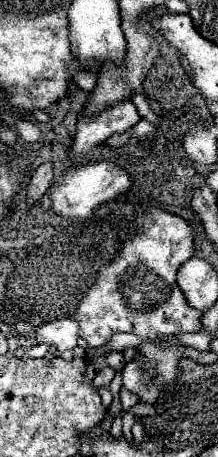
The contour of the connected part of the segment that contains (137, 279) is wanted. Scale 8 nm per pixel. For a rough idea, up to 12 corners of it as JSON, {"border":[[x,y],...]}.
{"border":[[158,208],[72,314],[90,348],[116,332],[202,332],[176,284],[192,226]]}

